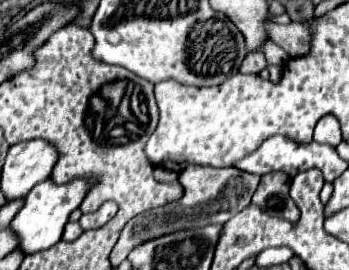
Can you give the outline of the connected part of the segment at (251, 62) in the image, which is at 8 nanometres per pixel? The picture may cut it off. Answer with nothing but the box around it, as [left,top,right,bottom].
[240,51,266,73]

